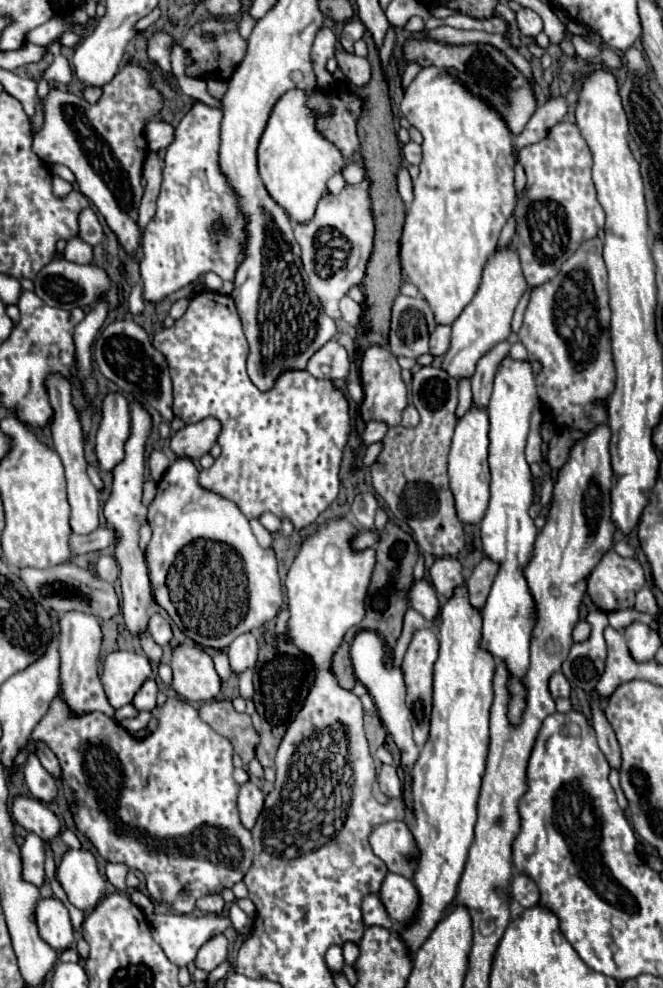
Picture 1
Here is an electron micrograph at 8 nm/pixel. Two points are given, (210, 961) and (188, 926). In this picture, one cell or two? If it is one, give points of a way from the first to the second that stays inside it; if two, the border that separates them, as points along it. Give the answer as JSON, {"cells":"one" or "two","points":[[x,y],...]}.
{"cells":"two","points":[[194,962],[196,960],[196,955],[198,954],[200,947],[204,945],[204,943],[206,943],[208,939],[214,937],[214,935],[223,933]]}

